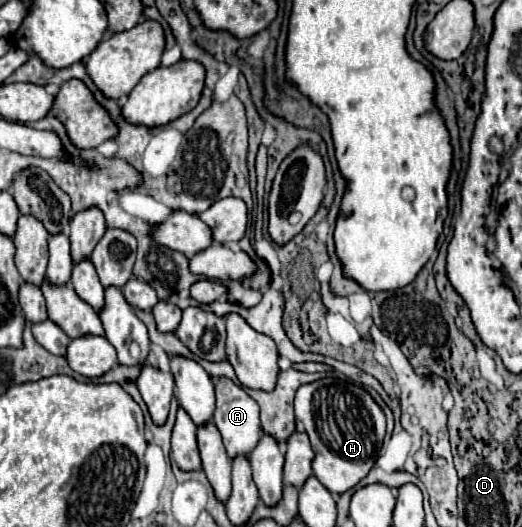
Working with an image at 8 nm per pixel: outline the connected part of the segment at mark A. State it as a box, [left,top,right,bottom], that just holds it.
[214,379,262,459]

